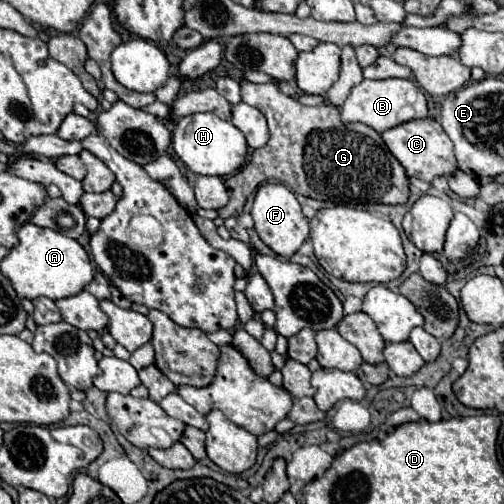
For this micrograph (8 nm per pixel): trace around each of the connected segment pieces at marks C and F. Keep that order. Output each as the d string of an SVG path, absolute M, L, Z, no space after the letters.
M424 117L424 119L414 119L408 123L402 123L398 127L392 127L382 133L382 139L390 153L402 163L406 173L410 177L418 177L422 181L432 181L436 177L450 177L458 169L458 163L454 159L454 145L450 143L450 137L446 131L442 131L442 125L436 119Z
M266 183L258 189L252 205L252 219L260 239L282 257L292 257L308 239L308 219L302 215L296 195L280 183Z

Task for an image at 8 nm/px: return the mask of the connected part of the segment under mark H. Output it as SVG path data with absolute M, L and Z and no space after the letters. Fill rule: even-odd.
M194 113L180 117L172 131L172 147L192 173L216 175L216 177L236 173L244 165L248 153L248 143L242 131L214 113Z

